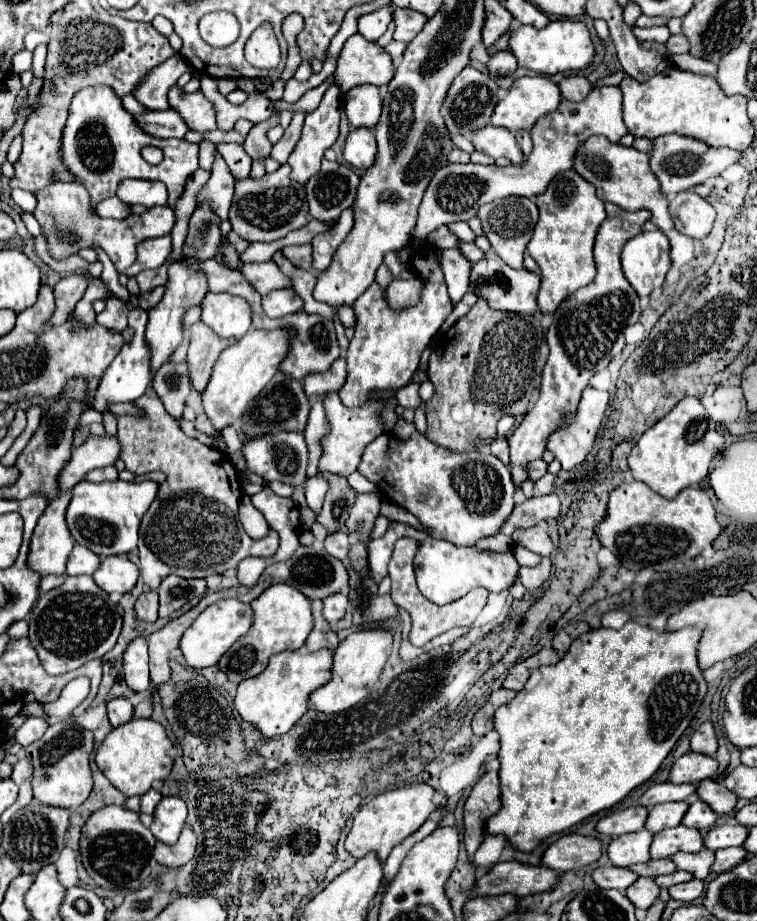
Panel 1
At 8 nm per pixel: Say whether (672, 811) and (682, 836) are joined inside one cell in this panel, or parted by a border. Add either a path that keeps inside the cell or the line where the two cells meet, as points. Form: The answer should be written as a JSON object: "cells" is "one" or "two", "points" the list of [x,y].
{"cells":"two","points":[[654,833],[662,832],[667,828],[674,828],[675,826],[681,825]]}

